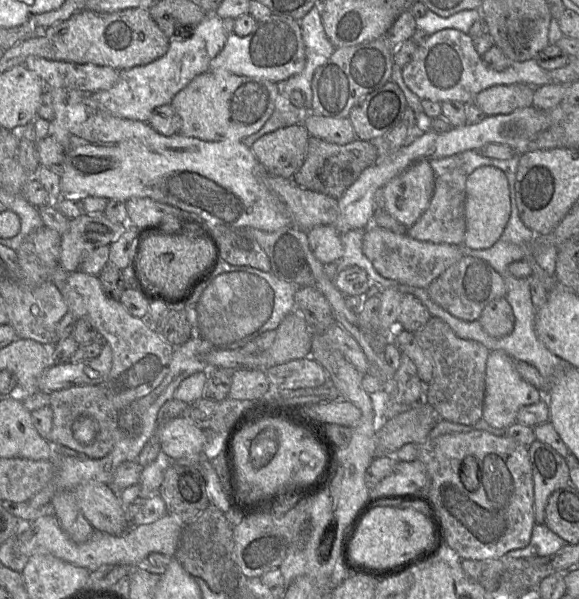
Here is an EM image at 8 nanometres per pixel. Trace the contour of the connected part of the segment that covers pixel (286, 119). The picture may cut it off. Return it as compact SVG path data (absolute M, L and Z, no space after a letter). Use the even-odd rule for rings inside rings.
M278 92L271 116L258 132L245 137L241 142L250 148L261 136L282 127L302 123L304 119L304 112L291 104L289 97Z

